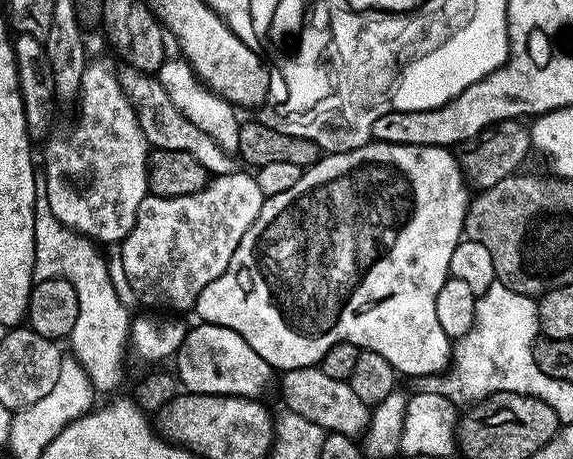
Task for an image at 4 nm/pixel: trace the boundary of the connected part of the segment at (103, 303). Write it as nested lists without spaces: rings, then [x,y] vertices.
[[[36,185],[35,203],[39,206],[39,242],[43,242],[43,246],[39,246],[39,250],[43,250],[43,254],[47,254],[47,258],[43,258],[43,262],[47,262],[47,270],[55,270],[55,274],[67,278],[69,284],[73,284],[73,288],[77,292],[77,324],[73,324],[73,332],[69,335],[70,353],[82,364],[83,370],[89,376],[91,385],[95,387],[96,391],[111,390],[118,384],[119,377],[123,374],[123,353],[126,355],[129,350],[132,315],[129,313],[129,308],[118,299],[117,289],[110,279],[108,259],[104,255],[99,255],[100,247],[90,238],[61,224],[61,220],[57,220],[57,216],[53,216],[53,212],[49,208],[46,185]]]

